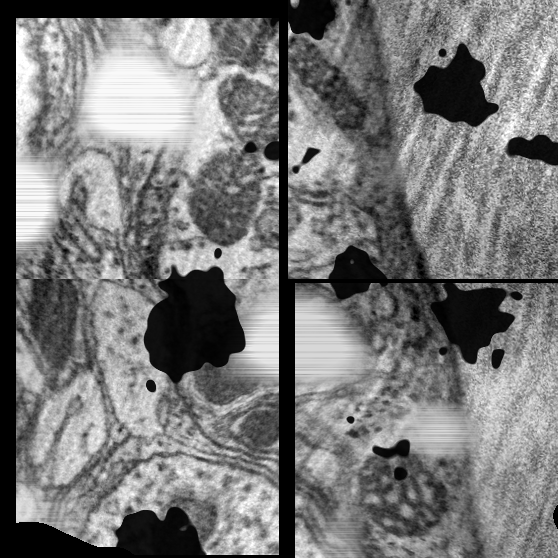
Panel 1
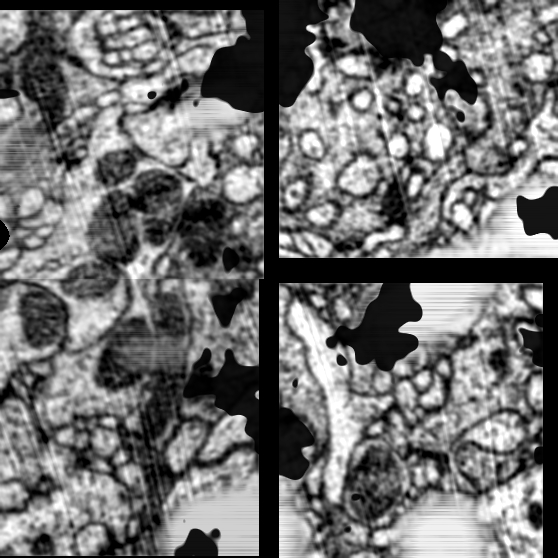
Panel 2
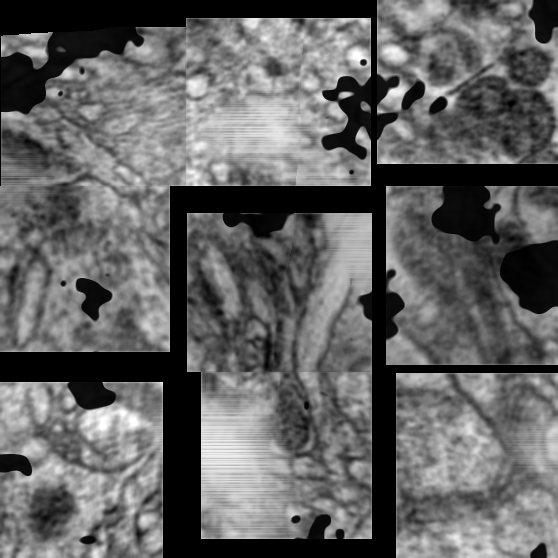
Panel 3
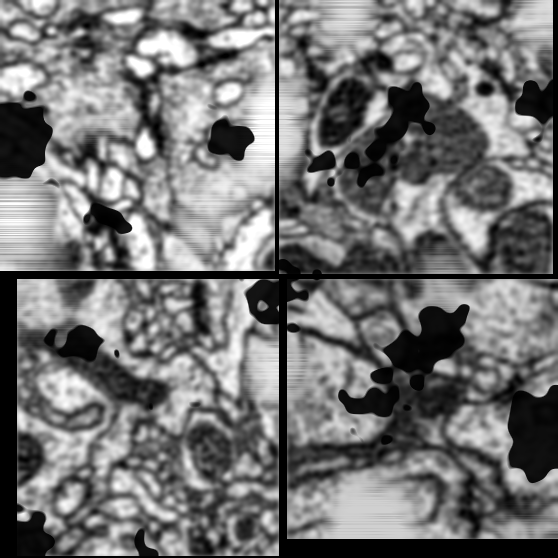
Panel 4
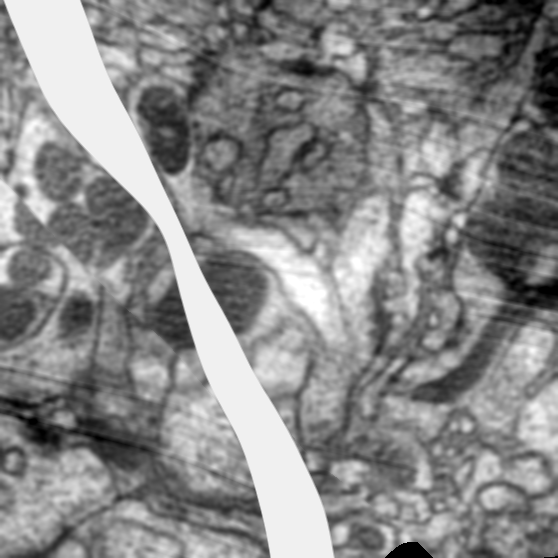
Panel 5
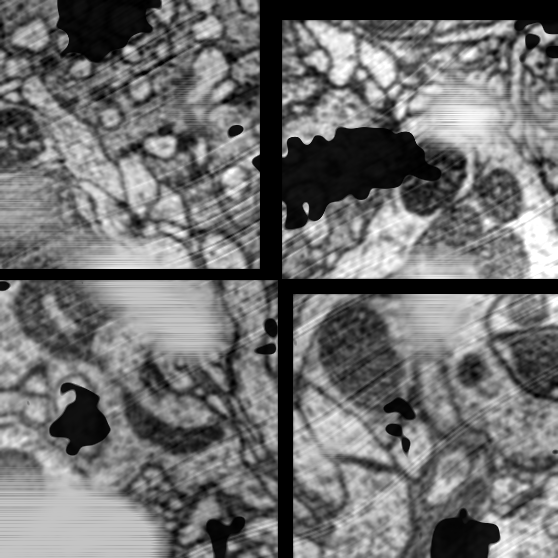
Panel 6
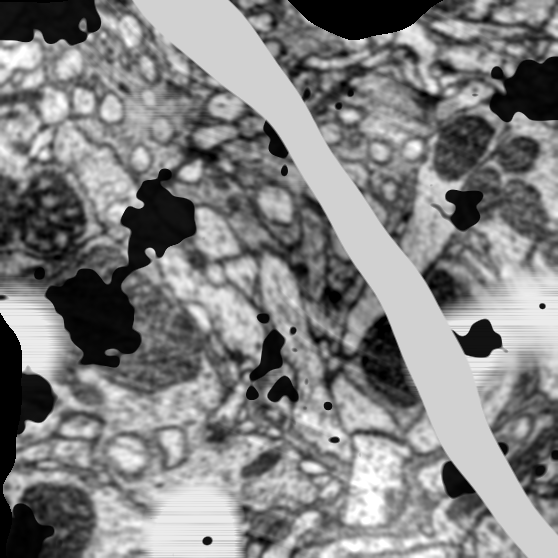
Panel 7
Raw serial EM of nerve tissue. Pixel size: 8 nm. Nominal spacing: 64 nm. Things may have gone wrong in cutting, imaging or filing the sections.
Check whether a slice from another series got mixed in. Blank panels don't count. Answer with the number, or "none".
1

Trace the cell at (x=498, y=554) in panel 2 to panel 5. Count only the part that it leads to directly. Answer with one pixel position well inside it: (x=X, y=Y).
(x=531, y=476)

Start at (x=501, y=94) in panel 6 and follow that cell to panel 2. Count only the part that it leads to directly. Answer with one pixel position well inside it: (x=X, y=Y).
(x=145, y=52)

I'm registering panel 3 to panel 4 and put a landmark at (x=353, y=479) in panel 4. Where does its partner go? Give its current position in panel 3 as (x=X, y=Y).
(x=467, y=519)

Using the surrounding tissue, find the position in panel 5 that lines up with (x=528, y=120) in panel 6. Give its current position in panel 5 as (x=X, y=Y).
(x=3, y=88)

